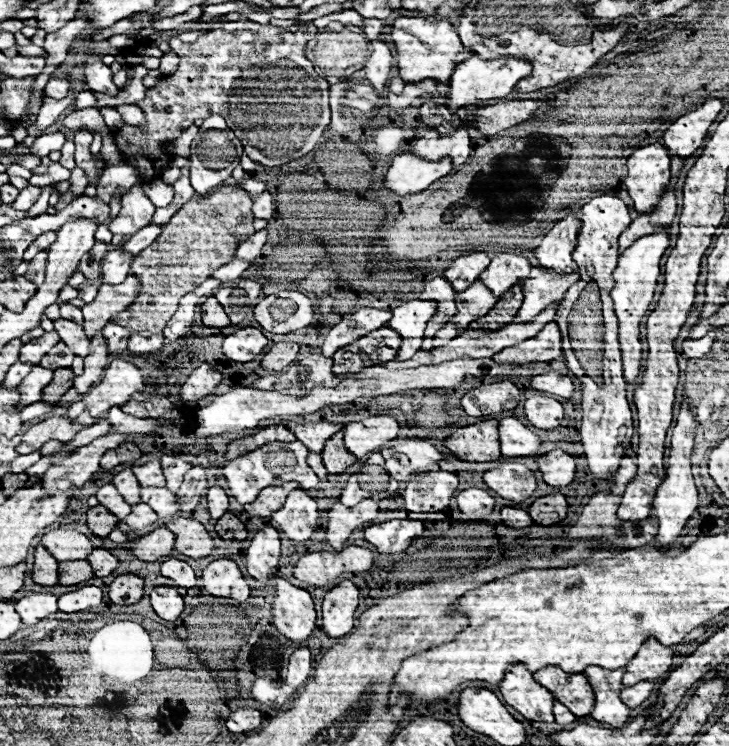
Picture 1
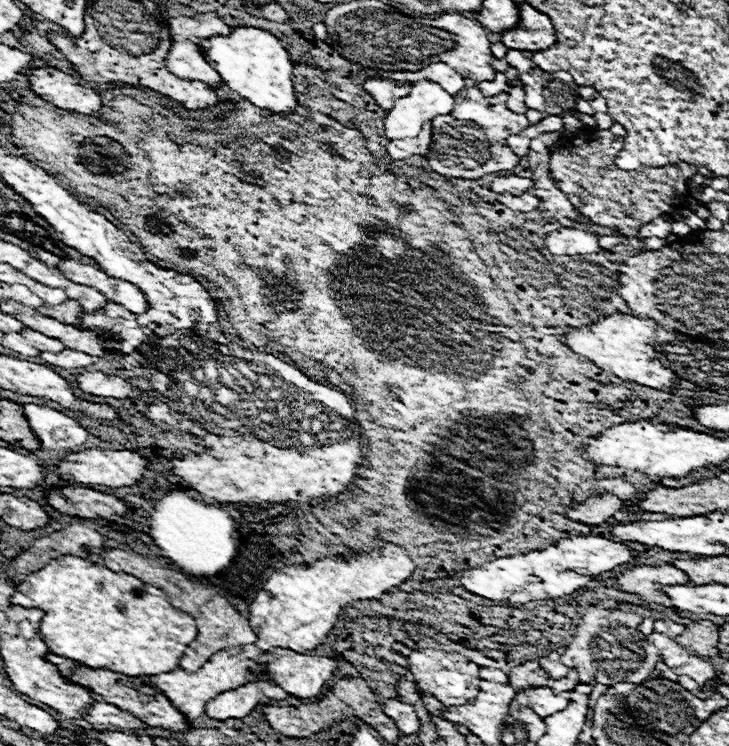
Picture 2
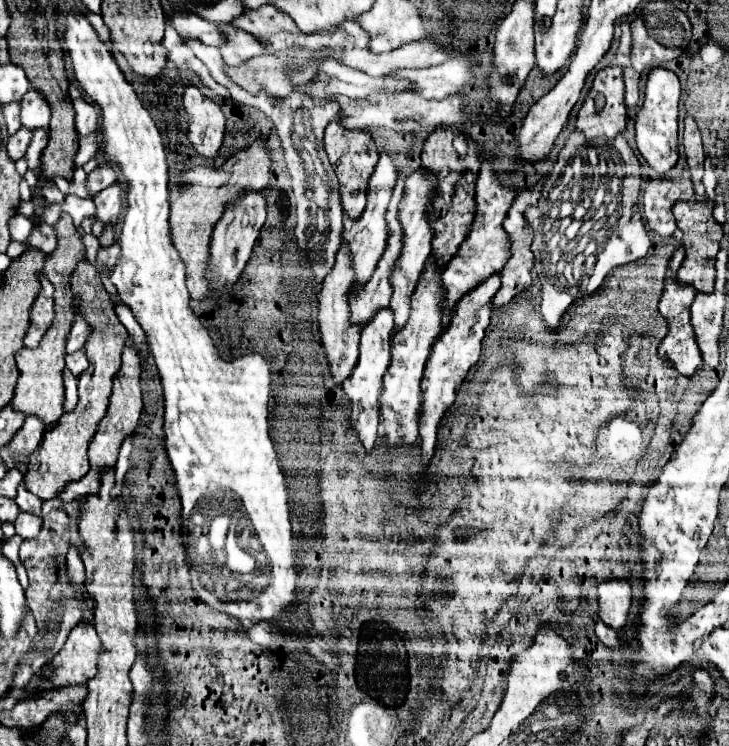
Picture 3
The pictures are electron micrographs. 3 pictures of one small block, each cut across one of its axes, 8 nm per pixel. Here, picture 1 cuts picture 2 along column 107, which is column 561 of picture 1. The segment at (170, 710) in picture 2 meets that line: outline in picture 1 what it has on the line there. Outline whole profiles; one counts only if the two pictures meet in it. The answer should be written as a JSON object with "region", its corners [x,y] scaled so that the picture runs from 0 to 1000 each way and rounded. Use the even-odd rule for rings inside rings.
{"region":[[[749,893],[733,901],[738,917],[760,928],[763,938],[776,944],[790,960],[804,960],[815,949],[815,928],[807,909],[796,903],[776,903],[765,893]]]}

